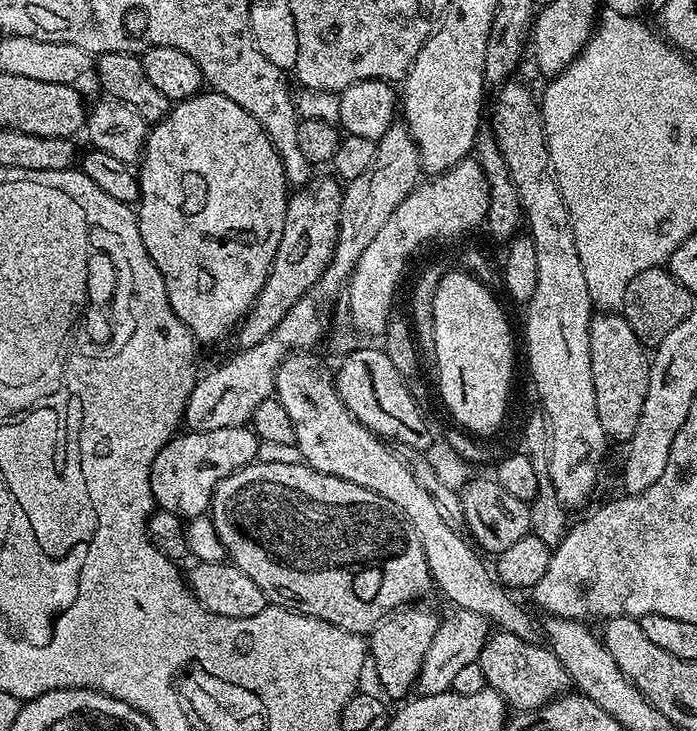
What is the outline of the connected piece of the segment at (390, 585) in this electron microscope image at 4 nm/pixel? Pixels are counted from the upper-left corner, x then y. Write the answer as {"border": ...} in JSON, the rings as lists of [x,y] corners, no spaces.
{"border":[[[253,462],[221,482],[212,494],[210,515],[227,559],[262,590],[269,605],[330,622],[347,632],[371,633],[397,610],[415,605],[433,591],[430,566],[410,522],[382,494],[334,478],[303,462]]]}

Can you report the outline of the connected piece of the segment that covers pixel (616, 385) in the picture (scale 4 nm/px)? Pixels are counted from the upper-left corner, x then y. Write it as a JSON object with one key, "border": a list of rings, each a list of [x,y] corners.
{"border":[[[616,312],[593,315],[590,322],[590,374],[594,374],[594,403],[598,405],[598,422],[602,422],[604,435],[612,442],[631,440],[638,418],[642,418],[642,402],[646,402],[646,390],[650,386],[650,356],[623,315]]]}

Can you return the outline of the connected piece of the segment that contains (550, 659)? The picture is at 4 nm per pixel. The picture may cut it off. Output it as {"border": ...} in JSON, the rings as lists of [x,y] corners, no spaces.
{"border":[[[508,632],[493,633],[486,641],[479,661],[482,666],[482,674],[486,674],[486,685],[494,689],[504,699],[509,709],[517,713],[535,712],[536,709],[546,707],[552,700],[559,700],[569,691],[570,681],[567,670],[558,660],[552,649],[538,642],[520,639]]]}

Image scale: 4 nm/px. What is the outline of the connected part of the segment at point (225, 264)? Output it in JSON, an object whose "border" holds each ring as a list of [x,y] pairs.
{"border":[[[204,90],[200,95],[192,96],[189,100],[179,101],[169,111],[166,118],[151,125],[148,141],[144,144],[144,155],[138,165],[138,175],[140,177],[140,198],[136,212],[136,225],[140,227],[146,254],[150,254],[154,266],[158,266],[162,274],[162,282],[166,282],[166,294],[170,298],[170,306],[174,314],[178,314],[178,318],[192,331],[193,337],[201,345],[226,339],[231,332],[233,335],[237,331],[238,325],[254,306],[270,274],[274,258],[278,254],[278,242],[282,242],[290,185],[284,176],[280,155],[274,150],[270,138],[264,133],[260,123],[250,114],[246,114],[246,110],[238,106],[238,102],[230,102],[230,98],[222,94]]]}

